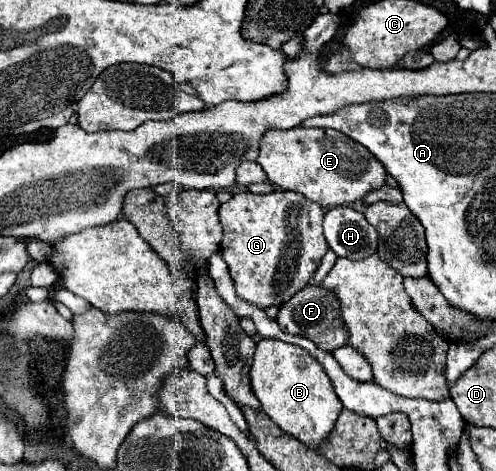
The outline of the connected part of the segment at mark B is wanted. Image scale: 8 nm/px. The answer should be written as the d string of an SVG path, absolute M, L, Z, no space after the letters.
M262 339L256 345L250 383L254 395L262 403L262 411L284 433L294 435L312 449L324 443L342 411L342 403L338 403L334 387L330 387L330 379L322 371L322 365L318 365L318 361L304 349L278 339Z

